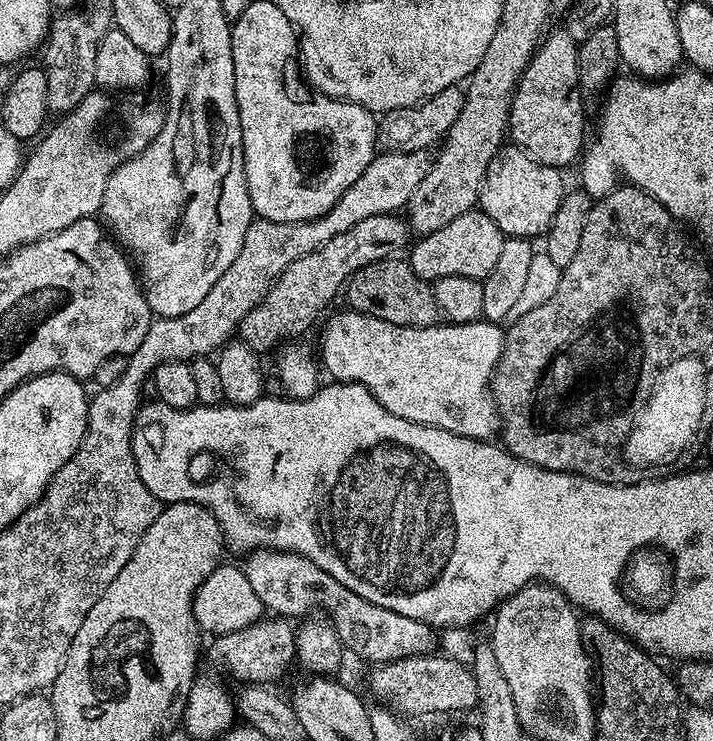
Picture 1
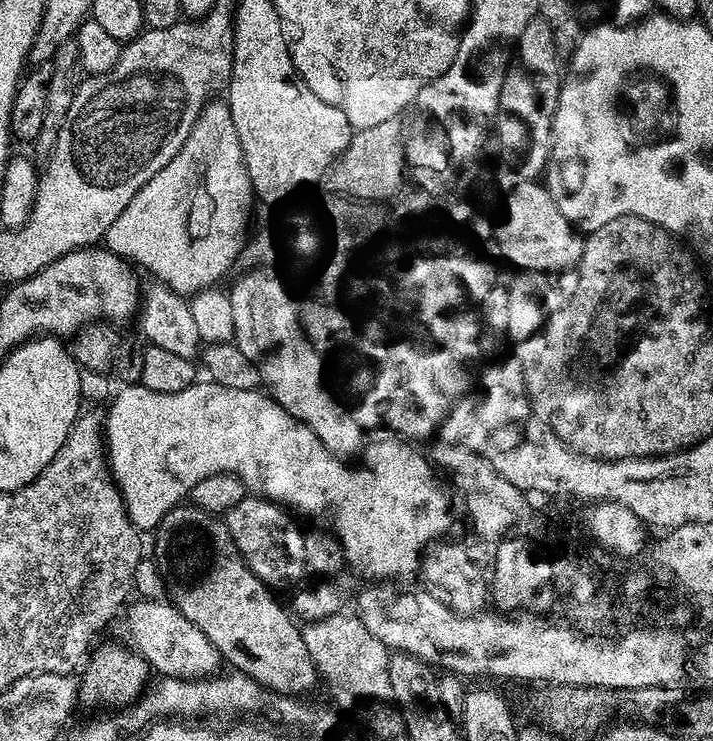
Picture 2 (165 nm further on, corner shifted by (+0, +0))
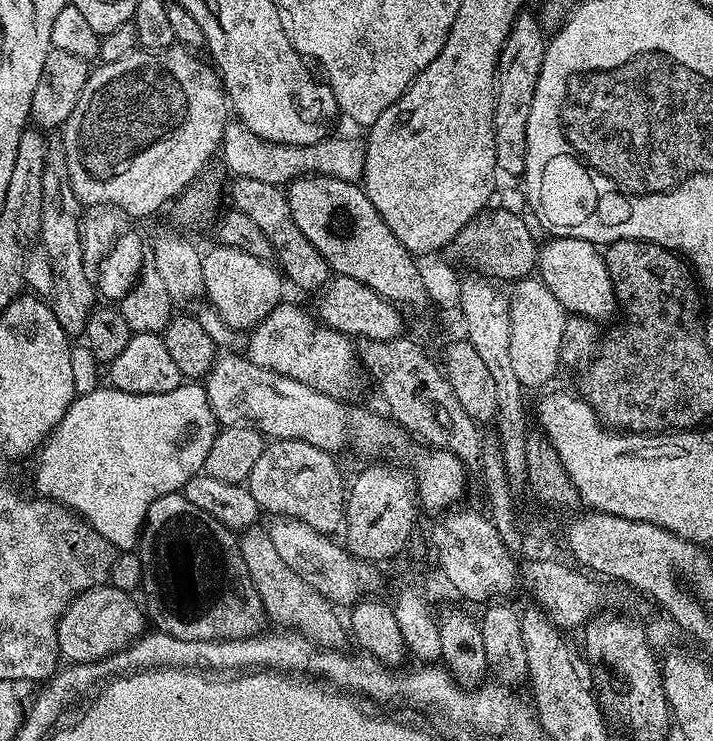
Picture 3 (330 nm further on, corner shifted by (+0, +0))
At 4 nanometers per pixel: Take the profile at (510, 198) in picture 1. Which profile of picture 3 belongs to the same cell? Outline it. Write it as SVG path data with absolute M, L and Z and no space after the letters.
M569 236L548 238L538 248L535 271L538 279L558 298L565 313L585 316L597 322L608 320L617 315L618 301L614 286L610 282L610 270L604 261L603 251L588 240L579 240Z

